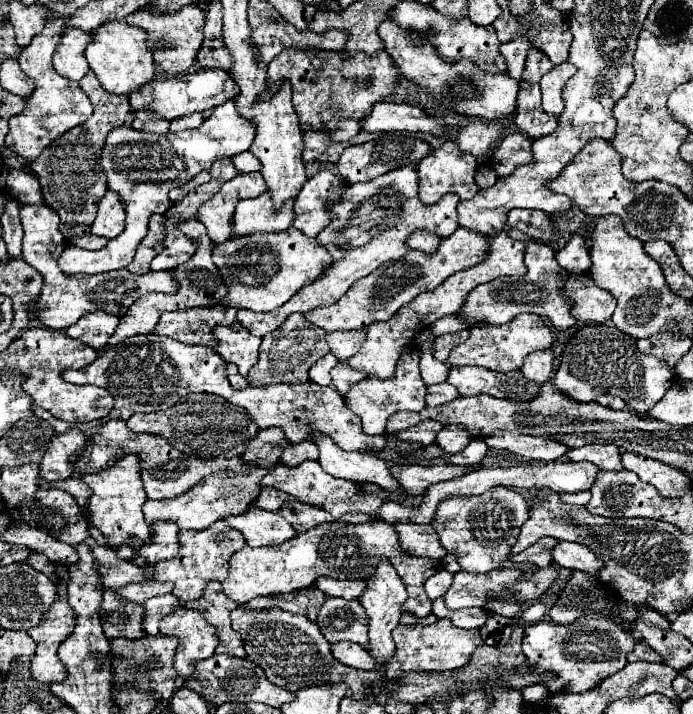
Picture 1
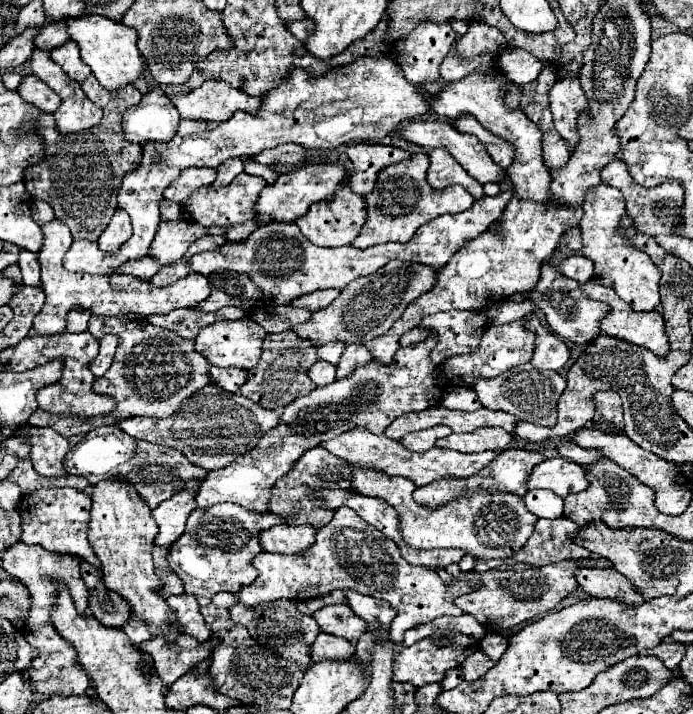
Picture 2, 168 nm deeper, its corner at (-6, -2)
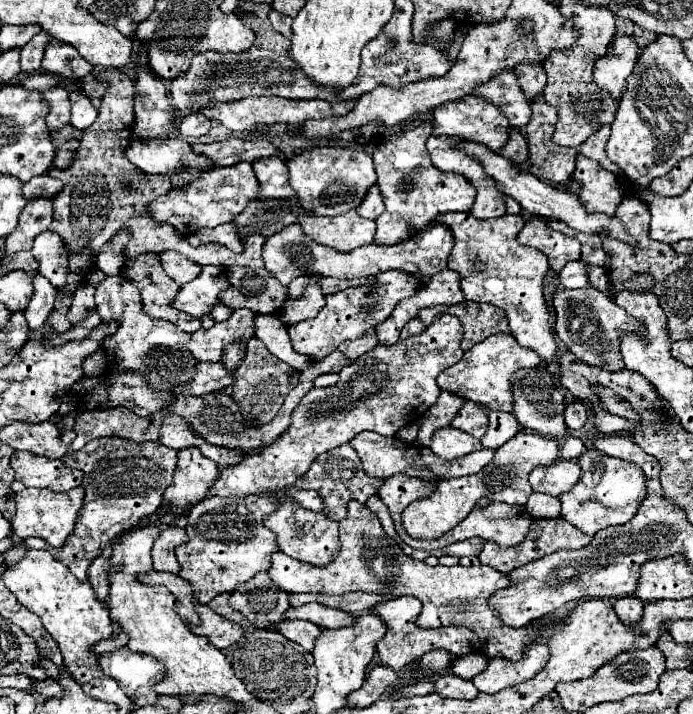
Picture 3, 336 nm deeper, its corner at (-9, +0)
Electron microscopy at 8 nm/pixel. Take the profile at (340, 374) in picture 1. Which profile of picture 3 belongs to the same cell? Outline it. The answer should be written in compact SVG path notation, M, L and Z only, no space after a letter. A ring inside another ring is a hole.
M369 328L361 338L339 344L339 350L341 350L345 356L349 356L351 360L357 360L357 358L359 358L359 356L363 356L365 352L369 352L375 344L377 344L375 330L373 330L373 328Z

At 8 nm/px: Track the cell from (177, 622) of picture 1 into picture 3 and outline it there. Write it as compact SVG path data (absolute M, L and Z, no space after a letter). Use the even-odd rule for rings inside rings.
M151 570L151 572L145 572L141 576L137 576L137 580L141 580L141 584L149 584L149 586L155 586L155 584L161 584L161 586L167 586L169 592L177 598L179 602L179 614L191 622L199 622L197 620L197 614L193 610L193 590L191 590L191 584L187 584L183 578L179 578L177 574L169 574L169 572L157 572L157 570Z

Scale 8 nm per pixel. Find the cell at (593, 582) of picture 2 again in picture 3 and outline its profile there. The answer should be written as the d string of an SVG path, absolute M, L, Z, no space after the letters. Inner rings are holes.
M625 596L615 602L615 614L619 616L621 624L625 624L633 634L641 636L641 630L637 628L641 616L643 616L643 602L637 600L635 596Z

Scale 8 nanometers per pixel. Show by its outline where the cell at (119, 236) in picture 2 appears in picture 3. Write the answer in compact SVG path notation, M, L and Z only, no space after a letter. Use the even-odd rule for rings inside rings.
M119 232L103 250L101 256L97 256L97 268L105 274L105 276L115 276L119 274L121 266L125 264L125 256L121 256L125 244L129 240L129 232Z

